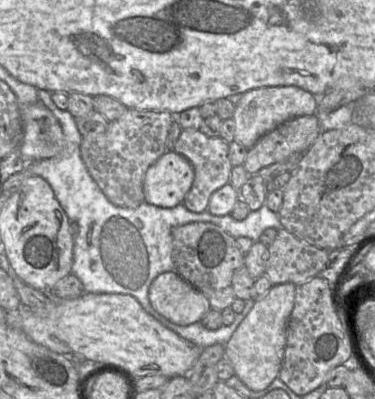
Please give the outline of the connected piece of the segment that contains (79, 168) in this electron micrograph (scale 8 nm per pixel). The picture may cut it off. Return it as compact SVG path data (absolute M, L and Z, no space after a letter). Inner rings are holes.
M38 89L38 98L59 121L65 136L65 148L56 157L27 163L24 170L28 171L28 176L40 176L49 183L70 222L78 225L79 232L74 241L71 273L82 282L84 291L131 295L138 300L146 312L162 325L192 344L202 349L214 344L226 345L237 327L253 308L255 299L245 301L243 311L236 314L232 324L223 325L216 330L207 329L200 321L187 326L174 324L157 313L149 301L148 291L152 281L159 274L174 270L171 230L173 227L190 222L211 222L235 239L247 237L253 241L259 241L264 230L283 228L278 212L271 211L266 204L263 204L260 209L250 211L244 220L237 221L231 214L215 216L208 210L195 213L188 210L183 203L172 208L161 208L147 202L143 202L135 208L116 206L103 194L89 174L81 157L80 145L83 137L77 128L75 118L68 110L61 110L54 104L51 92Z

